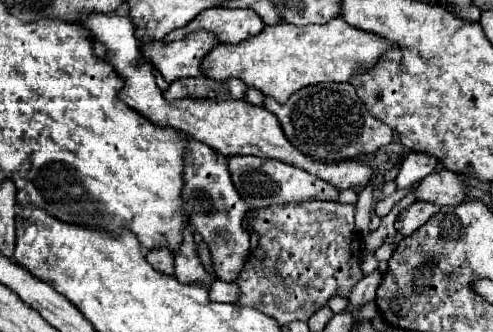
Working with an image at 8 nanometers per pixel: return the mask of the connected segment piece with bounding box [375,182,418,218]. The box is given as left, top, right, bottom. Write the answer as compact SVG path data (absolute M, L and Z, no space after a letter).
M418 182L414 183L411 187L407 189L397 190L393 194L384 197L377 203L375 207L376 215L378 215L381 218L386 216L386 214L390 212L393 206L402 198L404 198L408 193L410 193L410 190L412 190L412 188L415 188L417 185Z

